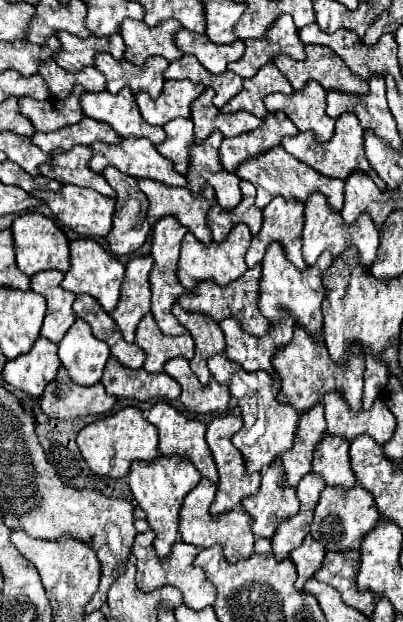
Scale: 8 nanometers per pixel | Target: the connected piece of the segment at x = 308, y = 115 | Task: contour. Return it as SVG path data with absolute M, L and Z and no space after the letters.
M312 80L304 86L304 92L292 92L288 96L268 94L264 104L268 112L286 112L300 132L312 130L318 142L326 142L334 132L336 120L326 114L326 90Z

